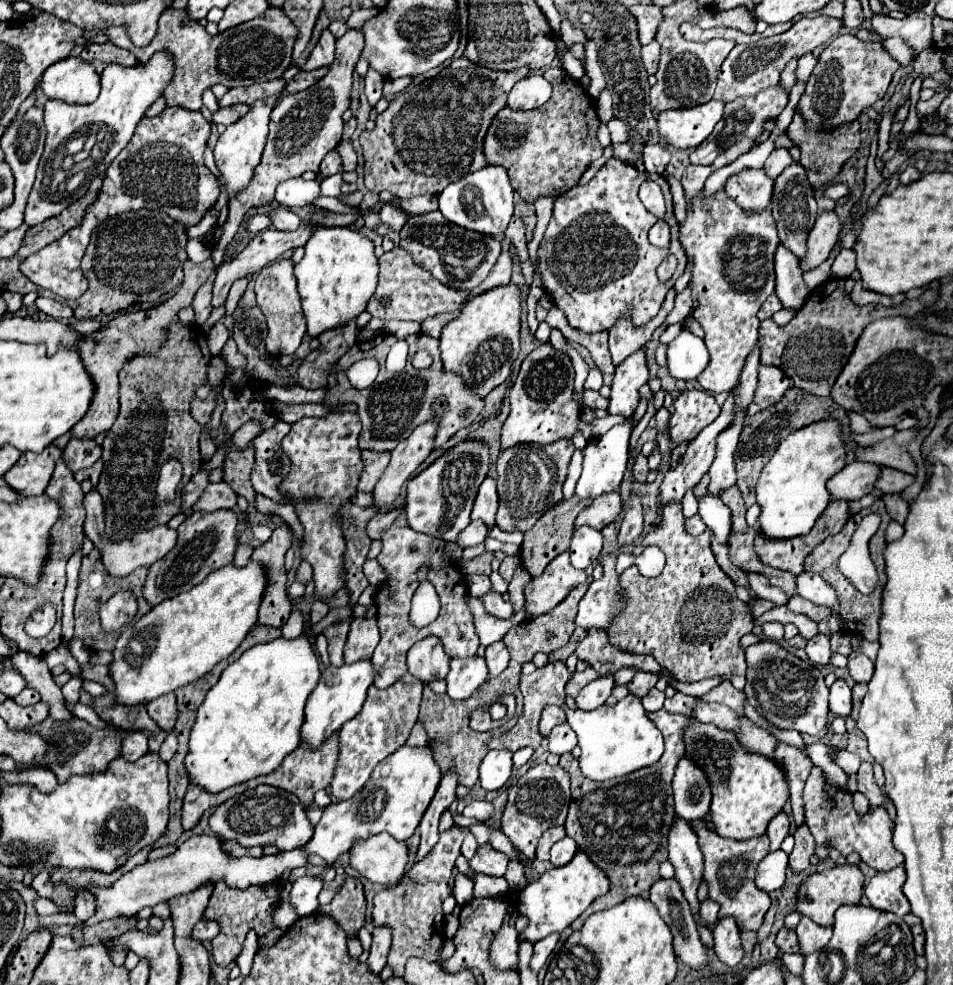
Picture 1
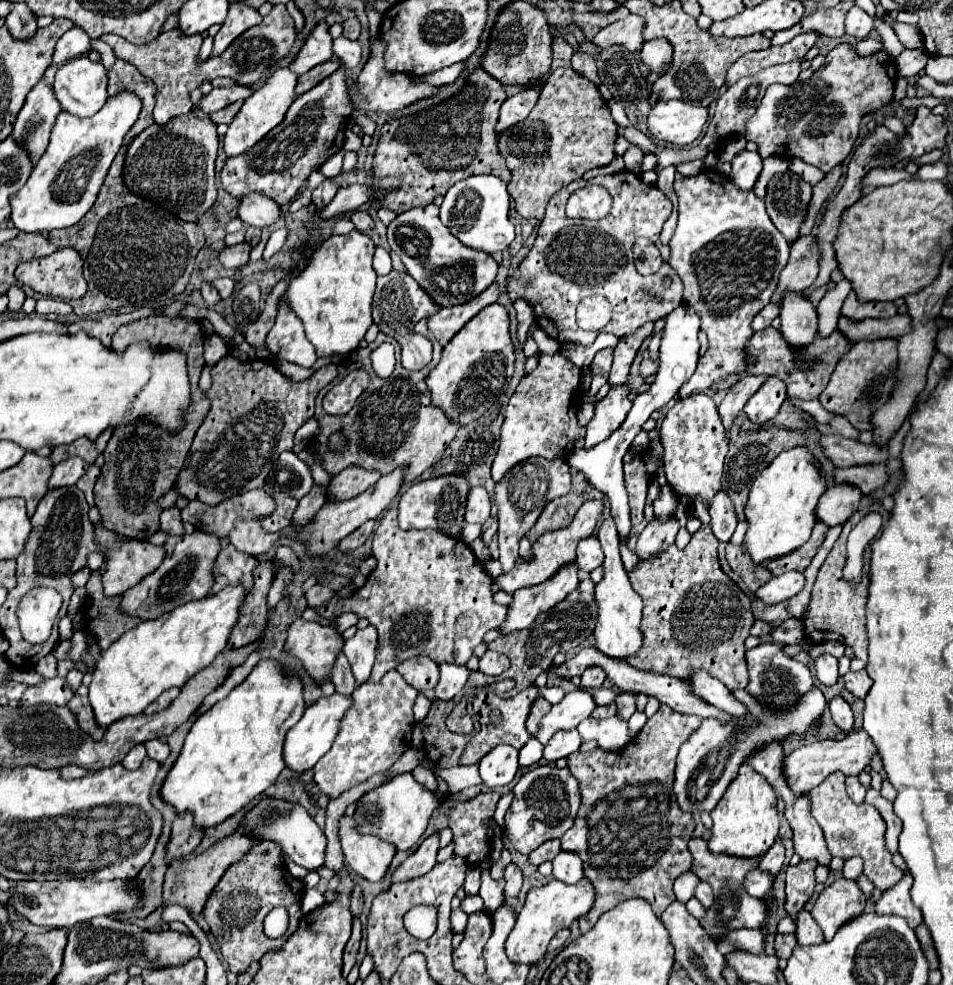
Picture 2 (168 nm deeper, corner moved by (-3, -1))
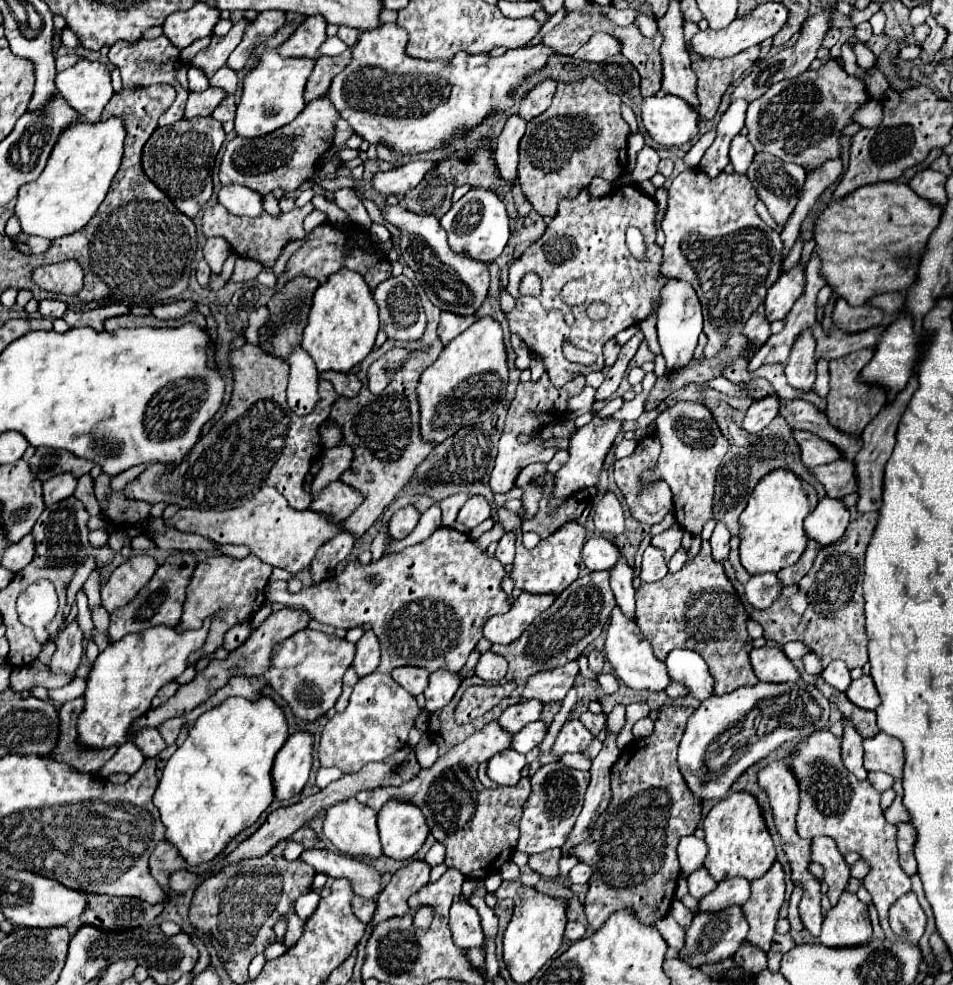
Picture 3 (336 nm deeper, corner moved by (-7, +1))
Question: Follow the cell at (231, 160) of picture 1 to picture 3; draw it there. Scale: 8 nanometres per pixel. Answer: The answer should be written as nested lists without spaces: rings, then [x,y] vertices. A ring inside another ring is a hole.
[[[265,50],[257,66],[249,70],[243,80],[243,96],[237,106],[235,132],[241,138],[257,138],[295,120],[305,108],[303,90],[313,64],[315,62],[311,58],[283,58],[275,50]]]

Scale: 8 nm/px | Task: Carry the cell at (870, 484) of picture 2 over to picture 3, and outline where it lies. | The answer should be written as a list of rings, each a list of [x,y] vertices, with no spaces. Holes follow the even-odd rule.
[[[841,458],[831,464],[815,466],[809,470],[817,482],[823,484],[827,498],[843,498],[855,492],[855,466],[853,462],[843,462]]]

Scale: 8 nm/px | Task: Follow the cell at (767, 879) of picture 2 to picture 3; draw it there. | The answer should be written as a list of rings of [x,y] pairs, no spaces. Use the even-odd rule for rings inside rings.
[[[743,878],[723,880],[717,884],[717,888],[709,894],[705,894],[699,900],[699,912],[701,914],[715,914],[725,910],[727,906],[743,906],[747,902],[747,894],[751,894],[751,884],[743,882]]]

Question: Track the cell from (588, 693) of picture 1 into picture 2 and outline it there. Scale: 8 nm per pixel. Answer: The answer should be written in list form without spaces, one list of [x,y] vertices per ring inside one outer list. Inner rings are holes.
[[[577,688],[575,692],[569,692],[563,702],[555,704],[551,712],[541,720],[541,728],[537,734],[537,740],[541,744],[547,744],[549,738],[557,730],[575,730],[577,724],[591,716],[591,712],[597,708],[595,698],[589,690]]]

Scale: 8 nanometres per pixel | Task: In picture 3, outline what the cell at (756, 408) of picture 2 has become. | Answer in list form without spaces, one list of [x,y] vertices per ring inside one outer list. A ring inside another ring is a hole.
[[[775,396],[761,398],[753,402],[751,408],[747,410],[743,420],[743,430],[747,430],[749,434],[761,432],[775,416],[777,416],[777,398]]]

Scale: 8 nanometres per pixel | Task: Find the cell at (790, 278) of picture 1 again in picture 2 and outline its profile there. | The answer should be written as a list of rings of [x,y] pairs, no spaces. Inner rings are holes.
[[[787,290],[787,294],[783,294],[781,332],[791,346],[811,344],[817,332],[817,310],[803,292]]]

